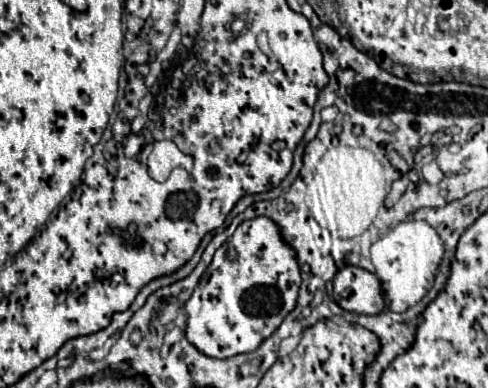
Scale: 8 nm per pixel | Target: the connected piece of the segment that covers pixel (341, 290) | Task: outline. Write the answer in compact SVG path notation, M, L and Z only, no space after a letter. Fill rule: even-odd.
M346 265L338 269L332 279L332 285L332 299L344 311L376 315L382 313L382 309L386 307L378 277L362 267Z

